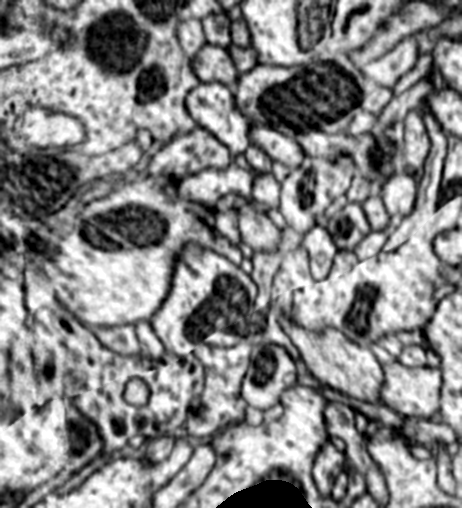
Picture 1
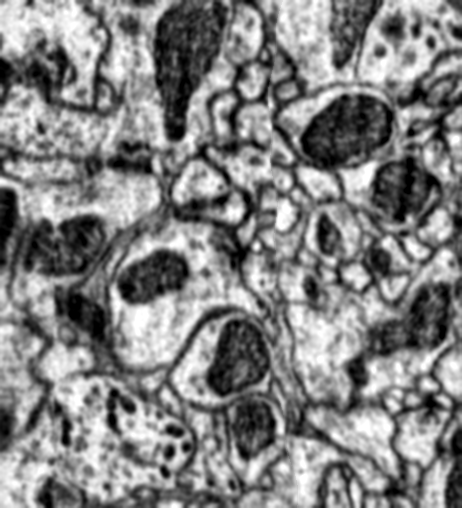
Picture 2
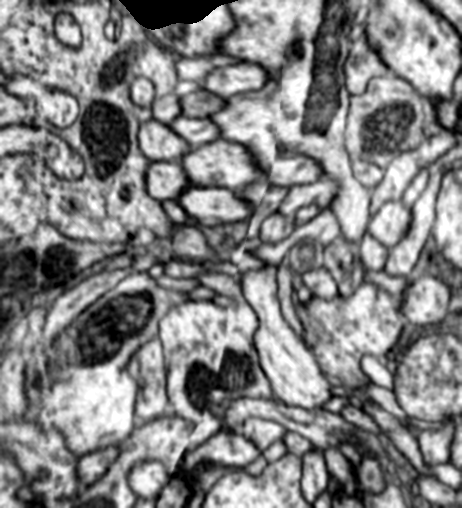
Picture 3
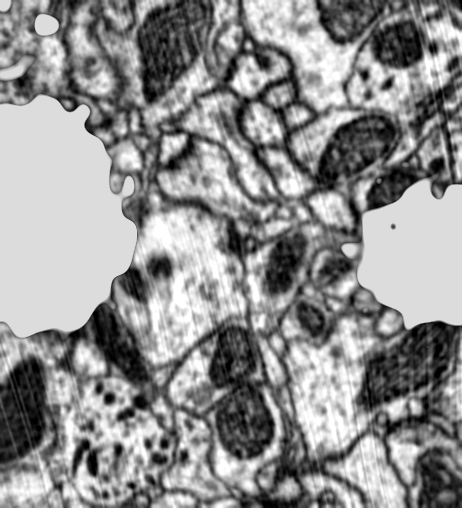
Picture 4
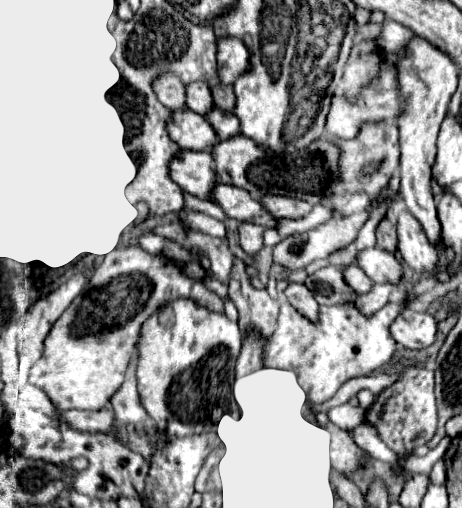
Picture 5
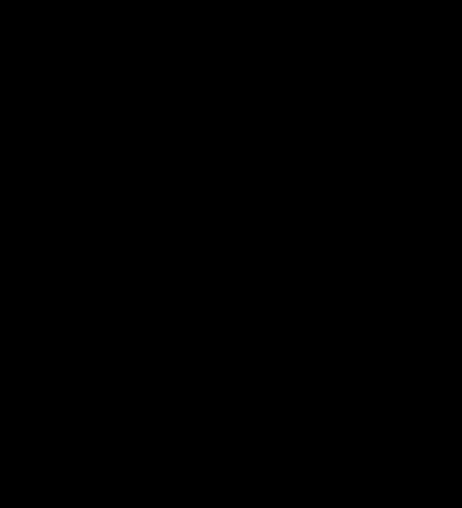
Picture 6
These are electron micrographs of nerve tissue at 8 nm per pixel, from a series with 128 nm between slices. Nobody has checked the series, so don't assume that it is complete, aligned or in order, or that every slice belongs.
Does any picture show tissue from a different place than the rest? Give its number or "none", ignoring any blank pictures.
none

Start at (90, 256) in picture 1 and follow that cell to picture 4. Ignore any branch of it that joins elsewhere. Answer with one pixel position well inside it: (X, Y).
(180, 281)

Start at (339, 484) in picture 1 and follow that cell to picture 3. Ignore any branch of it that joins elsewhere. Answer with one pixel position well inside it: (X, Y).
(323, 506)

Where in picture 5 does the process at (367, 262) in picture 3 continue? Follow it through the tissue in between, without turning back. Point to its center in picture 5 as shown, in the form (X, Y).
(357, 280)

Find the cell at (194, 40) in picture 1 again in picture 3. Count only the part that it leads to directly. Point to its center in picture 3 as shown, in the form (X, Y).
(142, 93)

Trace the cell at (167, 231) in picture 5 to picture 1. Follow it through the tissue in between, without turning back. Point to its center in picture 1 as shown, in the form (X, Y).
(258, 231)

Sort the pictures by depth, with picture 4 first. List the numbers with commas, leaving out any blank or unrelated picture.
4, 2, 1, 5, 3

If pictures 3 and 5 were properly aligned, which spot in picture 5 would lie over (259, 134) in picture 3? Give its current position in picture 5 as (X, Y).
(246, 134)

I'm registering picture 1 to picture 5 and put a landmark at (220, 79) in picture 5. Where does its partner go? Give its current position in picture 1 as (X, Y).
(223, 11)

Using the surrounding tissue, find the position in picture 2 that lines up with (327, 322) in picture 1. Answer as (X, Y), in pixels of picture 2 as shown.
(324, 364)

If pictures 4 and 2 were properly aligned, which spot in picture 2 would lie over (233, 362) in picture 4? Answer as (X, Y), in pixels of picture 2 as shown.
(242, 358)

